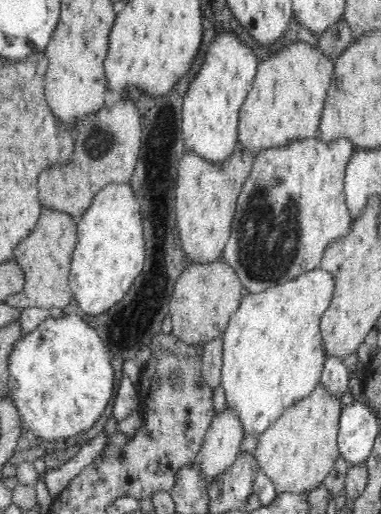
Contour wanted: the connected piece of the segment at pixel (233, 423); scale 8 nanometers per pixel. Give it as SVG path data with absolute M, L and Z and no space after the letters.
M226 404L226 409L222 413L213 415L207 429L207 437L198 455L199 466L208 487L216 475L224 473L239 459L237 456L243 435L243 422L239 420L239 414L234 406Z

